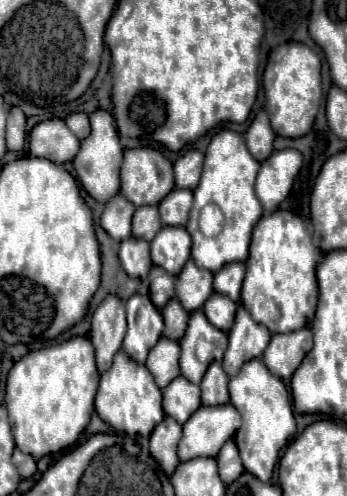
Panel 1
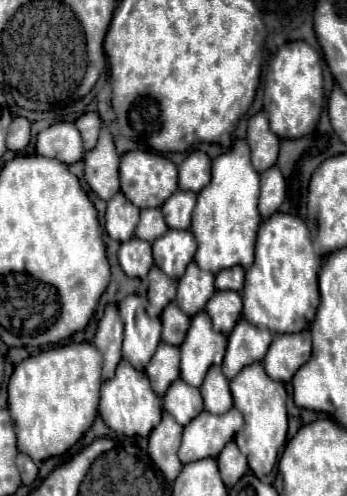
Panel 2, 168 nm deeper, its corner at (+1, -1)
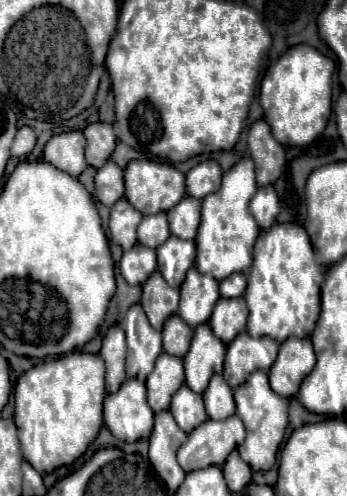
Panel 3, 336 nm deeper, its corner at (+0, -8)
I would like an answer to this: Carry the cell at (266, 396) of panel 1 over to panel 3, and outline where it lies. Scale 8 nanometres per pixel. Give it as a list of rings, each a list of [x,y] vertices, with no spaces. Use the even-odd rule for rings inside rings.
[[[254,372],[248,378],[248,384],[242,384],[234,390],[236,396],[236,414],[244,420],[246,426],[246,440],[240,444],[238,452],[244,462],[250,464],[250,468],[256,470],[270,470],[276,462],[276,454],[280,448],[280,442],[284,438],[284,430],[288,426],[288,398],[276,396],[268,384],[266,372]]]

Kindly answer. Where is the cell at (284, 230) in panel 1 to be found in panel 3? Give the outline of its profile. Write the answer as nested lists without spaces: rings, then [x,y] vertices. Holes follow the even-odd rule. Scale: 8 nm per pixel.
[[[274,224],[268,232],[260,232],[254,244],[254,264],[248,274],[248,288],[246,288],[246,304],[250,310],[248,316],[248,334],[250,336],[270,336],[274,340],[284,342],[290,336],[310,336],[318,314],[320,314],[320,284],[324,274],[316,264],[314,250],[306,230],[298,224]]]

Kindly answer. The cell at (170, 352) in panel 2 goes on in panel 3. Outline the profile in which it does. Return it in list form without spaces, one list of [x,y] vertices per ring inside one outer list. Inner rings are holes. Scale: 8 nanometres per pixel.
[[[162,352],[156,360],[154,370],[146,378],[148,388],[148,404],[154,412],[162,412],[170,408],[170,400],[174,392],[184,384],[184,368],[182,360]]]

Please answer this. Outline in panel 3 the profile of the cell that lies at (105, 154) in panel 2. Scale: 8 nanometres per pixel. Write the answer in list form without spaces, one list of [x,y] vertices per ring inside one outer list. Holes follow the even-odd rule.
[[[108,160],[108,164],[104,164],[104,168],[100,168],[96,172],[96,198],[104,204],[104,206],[114,206],[116,200],[120,200],[124,196],[124,178],[122,178],[124,170],[114,164],[112,160]]]

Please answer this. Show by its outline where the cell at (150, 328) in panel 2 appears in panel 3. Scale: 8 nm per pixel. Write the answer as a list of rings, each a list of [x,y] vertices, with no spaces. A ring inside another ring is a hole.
[[[140,304],[128,308],[120,326],[126,332],[128,342],[128,378],[144,382],[148,378],[148,372],[152,372],[158,354],[162,352],[162,334],[148,324],[148,318]]]

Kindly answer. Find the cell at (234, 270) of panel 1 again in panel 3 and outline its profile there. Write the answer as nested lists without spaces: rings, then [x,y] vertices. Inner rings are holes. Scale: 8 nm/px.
[[[240,272],[228,276],[228,278],[224,278],[224,280],[220,282],[220,294],[222,294],[222,298],[224,298],[224,296],[228,296],[228,298],[238,298],[238,296],[244,294],[244,288],[246,288],[246,276],[240,274]]]

